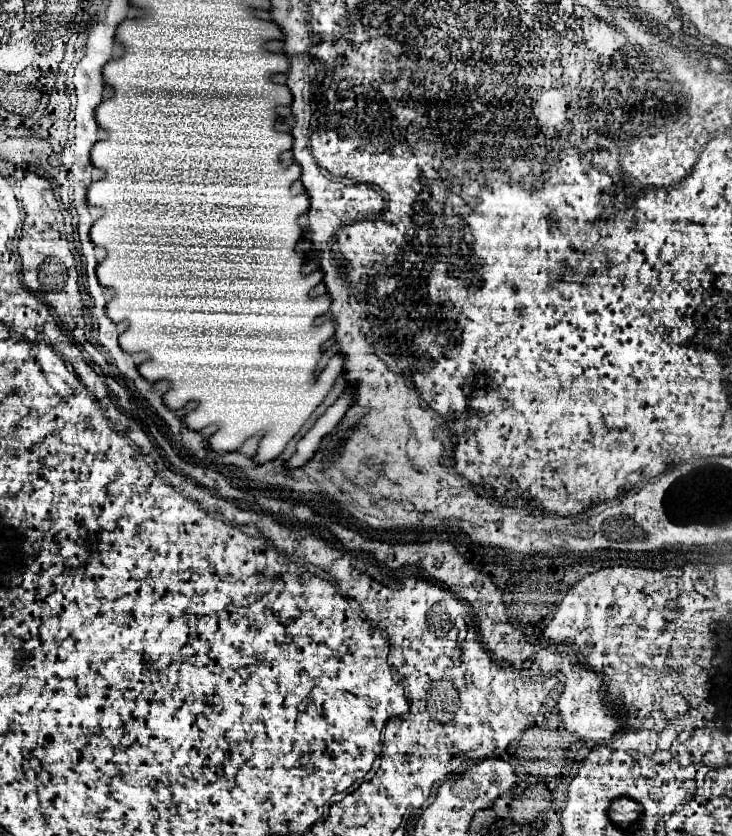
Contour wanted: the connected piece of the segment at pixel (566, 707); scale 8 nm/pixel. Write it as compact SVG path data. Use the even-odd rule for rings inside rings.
M577 665L577 669L569 669L569 675L565 675L565 687L563 693L559 695L559 719L563 721L563 729L567 733L575 733L580 739L594 740L594 741L607 741L611 739L611 735L619 729L619 721L613 717L611 713L611 703L603 699L601 695L601 683L603 679L585 669L583 665Z

